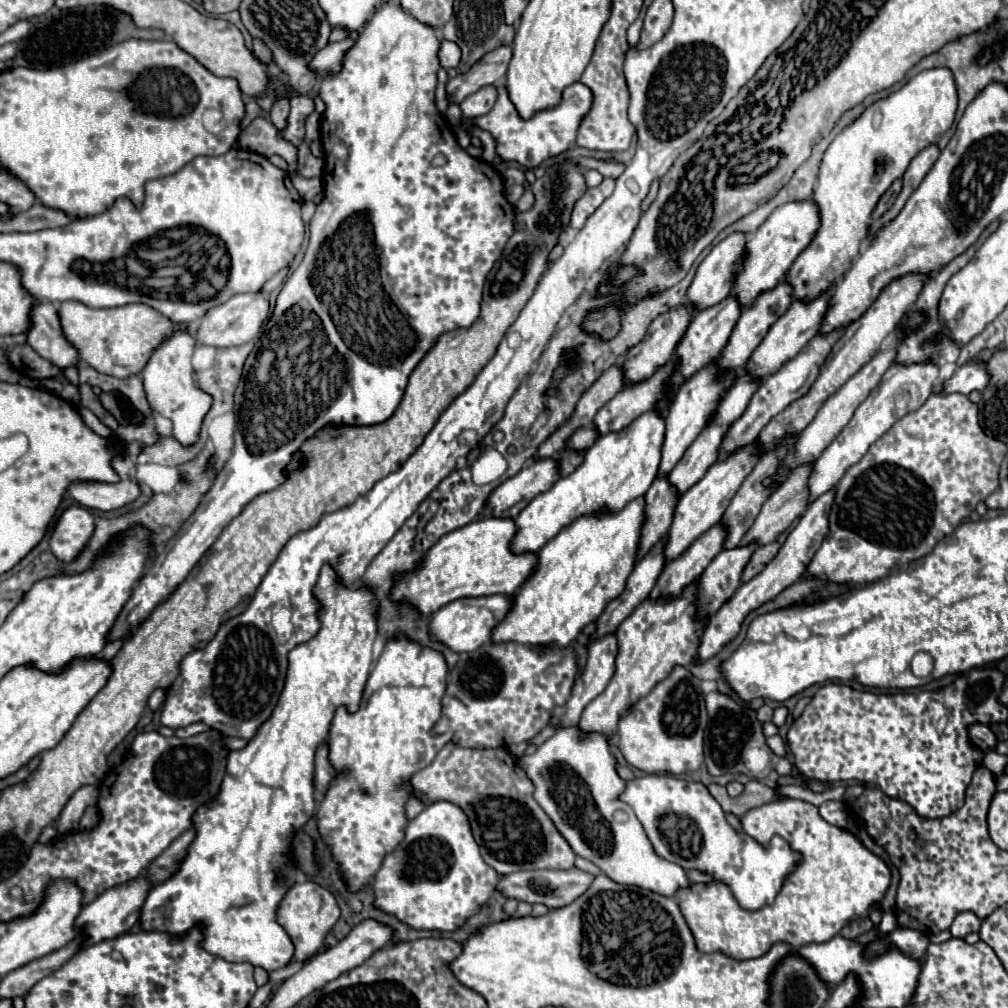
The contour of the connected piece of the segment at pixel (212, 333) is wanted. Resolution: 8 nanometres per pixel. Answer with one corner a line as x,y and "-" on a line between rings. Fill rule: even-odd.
256,292
256,294
236,294
230,300
226,300
220,306
210,308
200,324
198,330
194,334
196,344
206,344
206,346
214,346
214,348
230,348
230,346
240,346
244,342
250,342
256,332
260,332
262,322
268,316
268,300

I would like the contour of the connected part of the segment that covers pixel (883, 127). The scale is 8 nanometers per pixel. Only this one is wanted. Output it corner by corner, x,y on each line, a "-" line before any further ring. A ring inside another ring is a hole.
928,68
912,76
900,90
870,104
832,140
814,188
814,200
820,206
822,218
820,230
786,274
796,300
814,298
824,286
842,280
844,272
858,256
860,244
868,238
870,214
878,198
904,174
910,160
920,150
936,142
936,138
952,126
956,108
958,92
952,70

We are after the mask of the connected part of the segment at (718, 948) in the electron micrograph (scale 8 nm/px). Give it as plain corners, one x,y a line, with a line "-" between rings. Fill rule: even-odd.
774,800
770,804
752,808
742,816
742,828
746,834
756,838
760,844
768,844
774,834
780,834
784,840
790,842
794,850
802,854
802,862
796,866
796,870
784,880
784,886
776,900
756,912
742,910
738,902
732,898
732,892
722,882
710,882
710,884
692,884
692,890
680,890
676,894
676,902
696,938
696,946
700,952
722,952
734,960
752,960
764,956
772,944
776,942
788,942
794,948
800,948
810,942
828,942
834,938
844,926
858,918
866,918
870,914
870,908
874,904
880,904
888,886
892,872
888,864
870,852
852,832
842,830
834,824
828,824
820,814
818,808
804,802
804,800

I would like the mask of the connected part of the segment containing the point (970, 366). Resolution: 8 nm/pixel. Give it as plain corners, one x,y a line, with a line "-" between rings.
968,360
966,364
958,366
956,372
944,380
942,384
942,396
948,396
948,394
964,394
968,396
970,392
984,392
984,388
988,386
990,382
990,374
986,370
986,362
982,360

